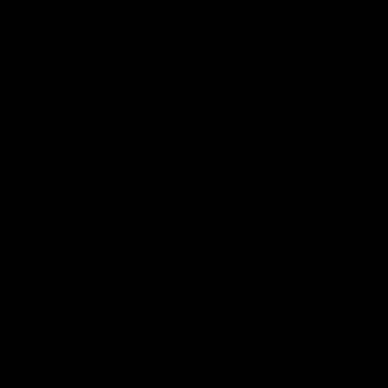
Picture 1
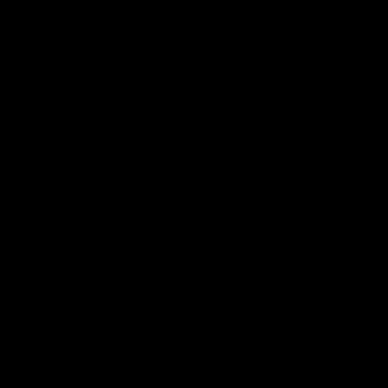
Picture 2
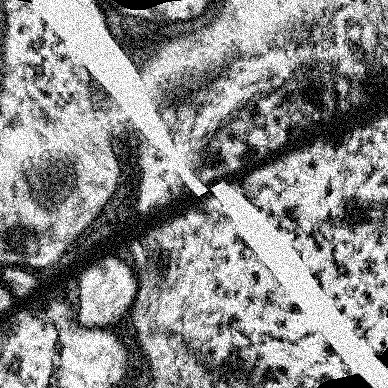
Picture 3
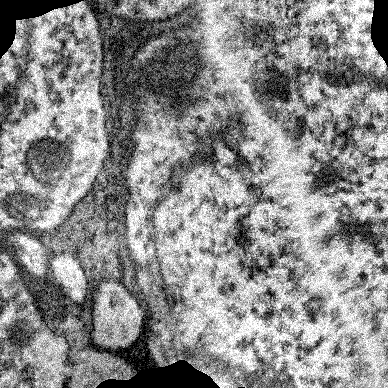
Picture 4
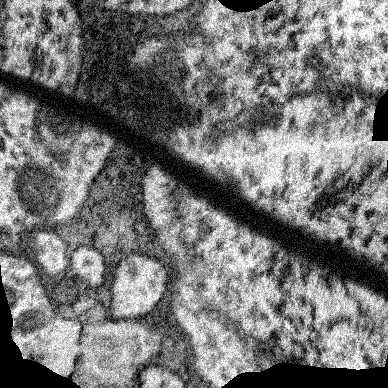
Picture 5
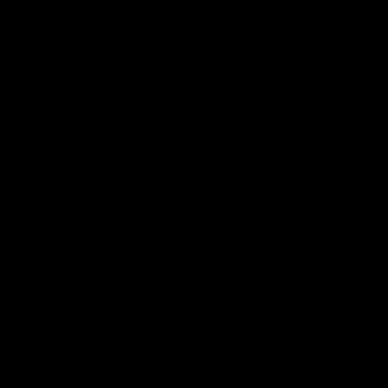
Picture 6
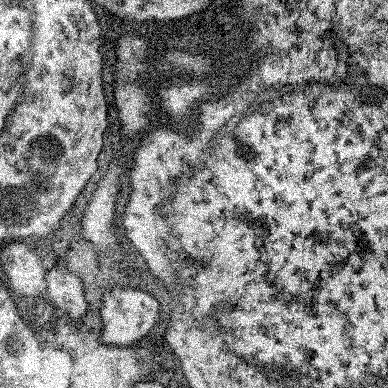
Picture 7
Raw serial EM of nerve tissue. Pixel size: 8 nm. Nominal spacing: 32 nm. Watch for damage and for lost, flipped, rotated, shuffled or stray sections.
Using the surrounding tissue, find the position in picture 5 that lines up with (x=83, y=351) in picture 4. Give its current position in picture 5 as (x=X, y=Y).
(x=98, y=326)

